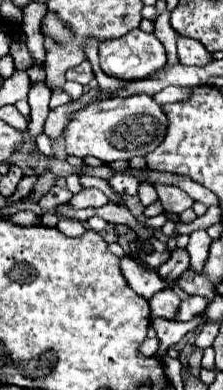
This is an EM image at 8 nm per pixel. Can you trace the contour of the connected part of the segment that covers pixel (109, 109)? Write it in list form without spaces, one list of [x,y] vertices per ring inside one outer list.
[[[135,94],[129,98],[107,98],[73,114],[65,128],[65,152],[67,156],[77,156],[81,160],[85,156],[95,156],[105,164],[115,160],[129,160],[131,156],[145,156],[147,152],[153,152],[159,146],[159,140],[163,140],[163,132],[167,132],[167,116],[163,116],[163,106],[157,104],[151,96]]]

